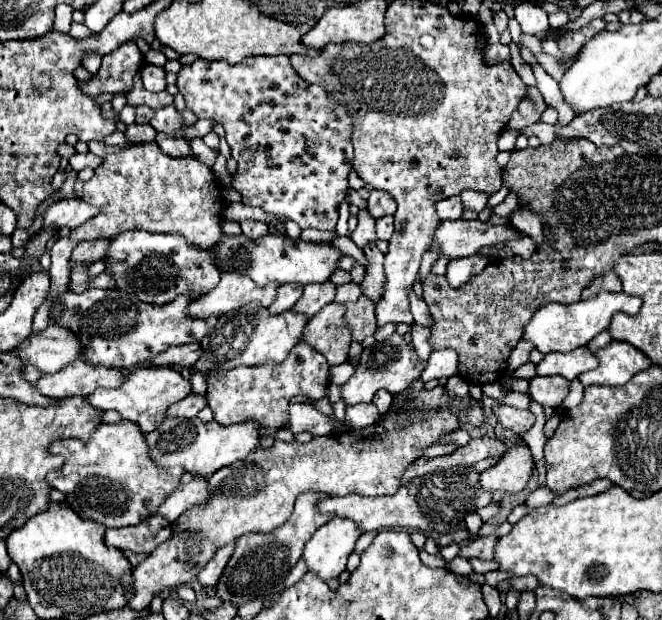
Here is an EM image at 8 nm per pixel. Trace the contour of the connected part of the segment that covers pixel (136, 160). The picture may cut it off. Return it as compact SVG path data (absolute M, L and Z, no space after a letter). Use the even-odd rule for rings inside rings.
M138 143L118 153L106 155L94 169L94 177L84 183L82 199L100 207L100 213L98 217L92 217L84 225L72 229L68 237L56 239L50 249L50 315L56 315L56 299L68 291L72 249L84 239L116 237L122 231L144 229L150 233L180 233L196 247L212 249L212 245L222 237L220 225L224 197L216 185L212 169L194 157L168 157L156 143Z

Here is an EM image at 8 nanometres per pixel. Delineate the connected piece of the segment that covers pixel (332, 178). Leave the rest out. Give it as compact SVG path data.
M286 55L246 57L244 61L240 61L236 65L230 65L230 63L224 63L224 61L196 59L190 65L182 65L182 69L178 71L176 87L184 95L186 107L190 111L194 111L198 117L214 119L214 121L222 123L222 127L226 129L226 141L228 141L228 145L232 149L232 157L238 161L238 169L232 175L232 189L236 189L242 195L242 203L244 205L248 205L248 207L260 207L260 209L264 209L268 213L274 213L278 217L286 217L290 221L296 221L302 229L314 227L314 229L334 231L336 221L338 221L338 205L346 197L346 191L348 191L348 173L352 169L352 159L354 159L354 149L352 149L352 117L348 115L346 107L340 107L336 103L336 99L328 97L328 93L320 85L306 83L292 69L290 59Z

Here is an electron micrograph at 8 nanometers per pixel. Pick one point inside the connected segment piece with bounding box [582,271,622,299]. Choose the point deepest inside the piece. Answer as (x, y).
(609, 281)

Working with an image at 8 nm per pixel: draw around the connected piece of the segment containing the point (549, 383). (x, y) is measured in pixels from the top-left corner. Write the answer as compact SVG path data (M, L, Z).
M536 375L530 381L530 397L544 407L560 407L564 397L570 391L570 381L564 377L540 377Z

